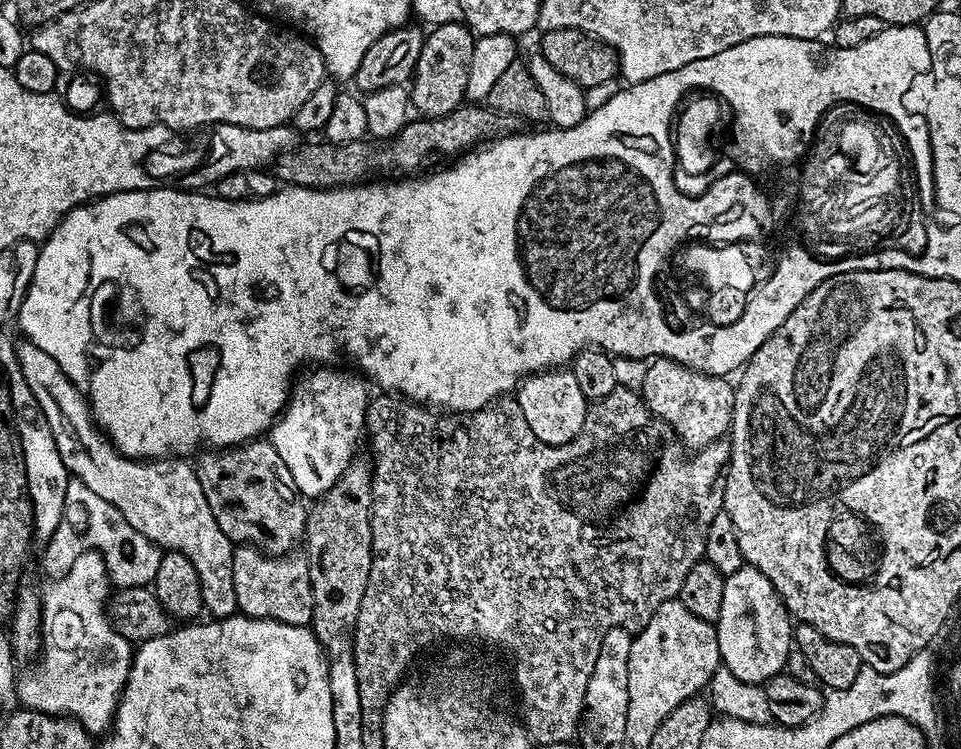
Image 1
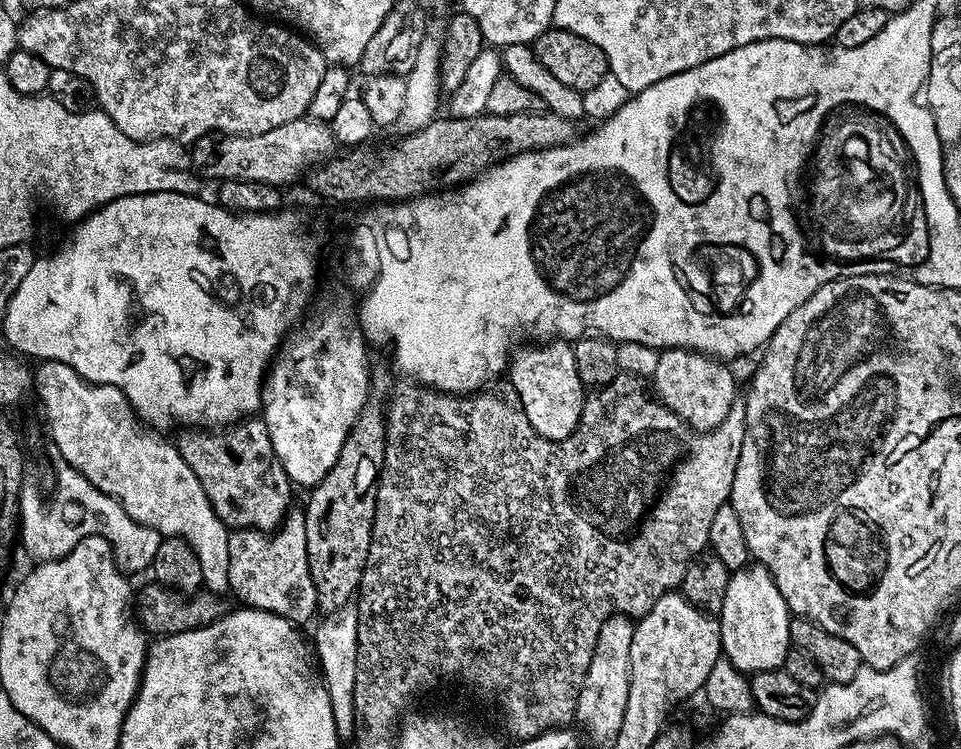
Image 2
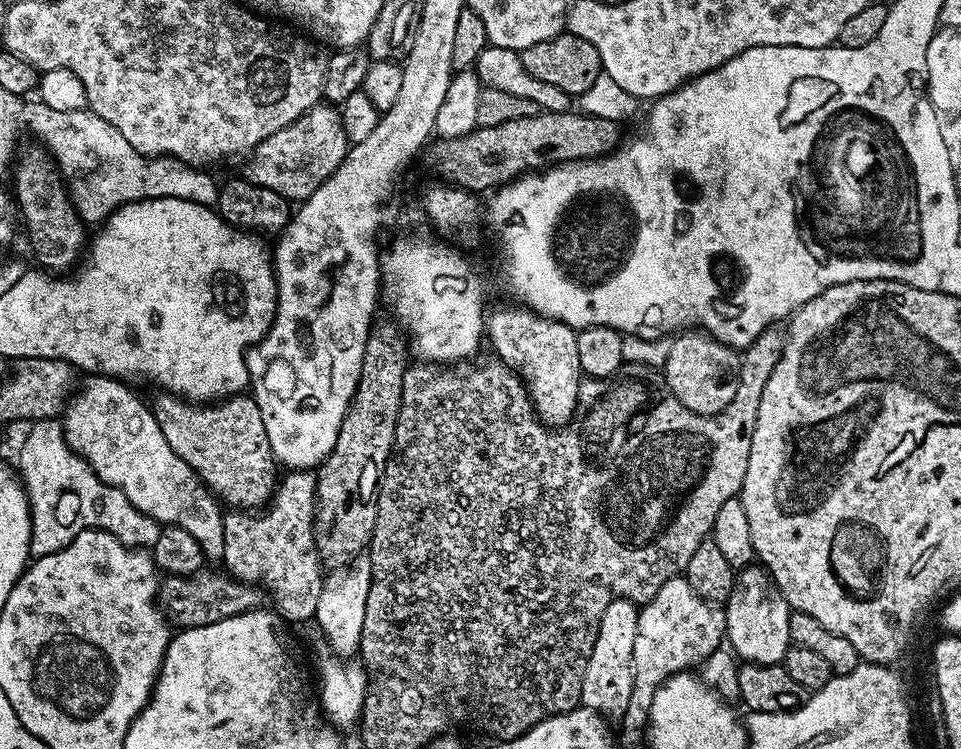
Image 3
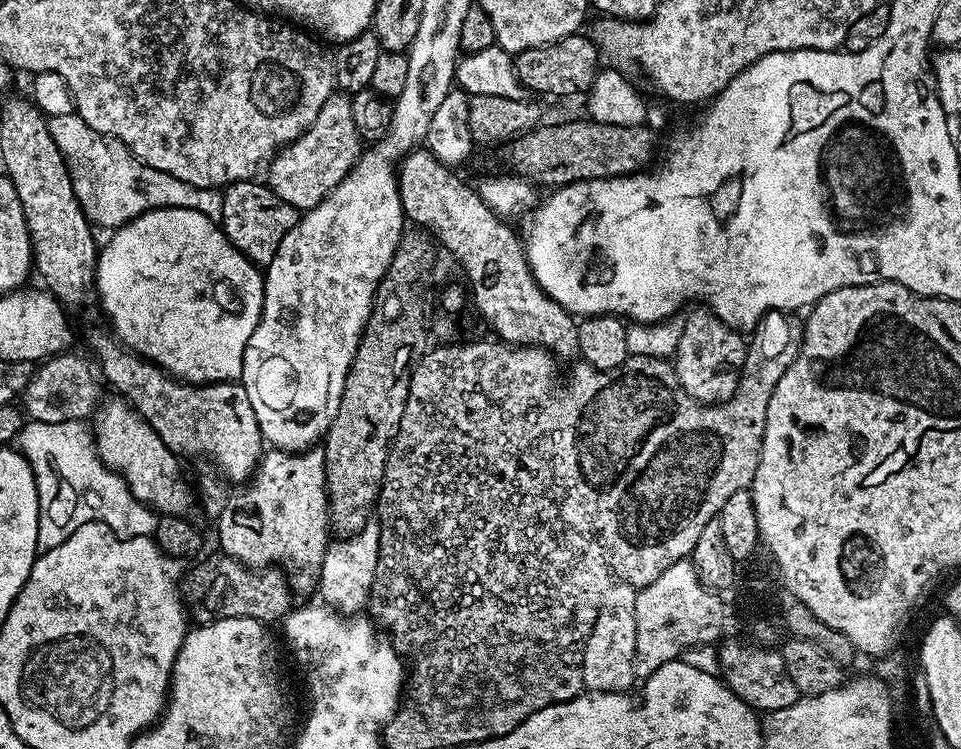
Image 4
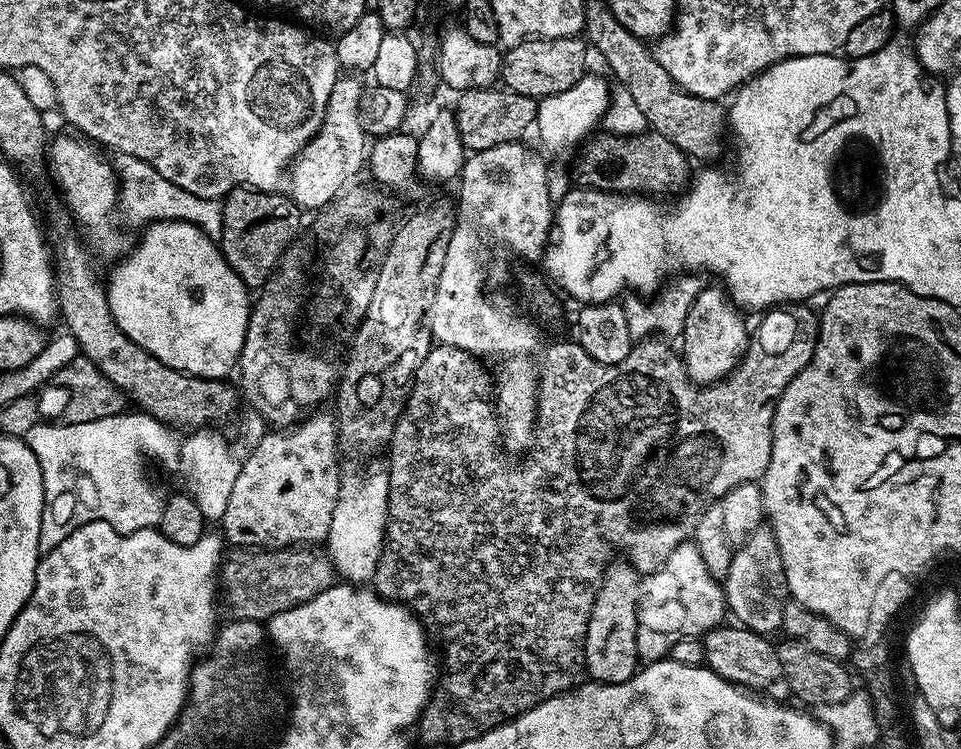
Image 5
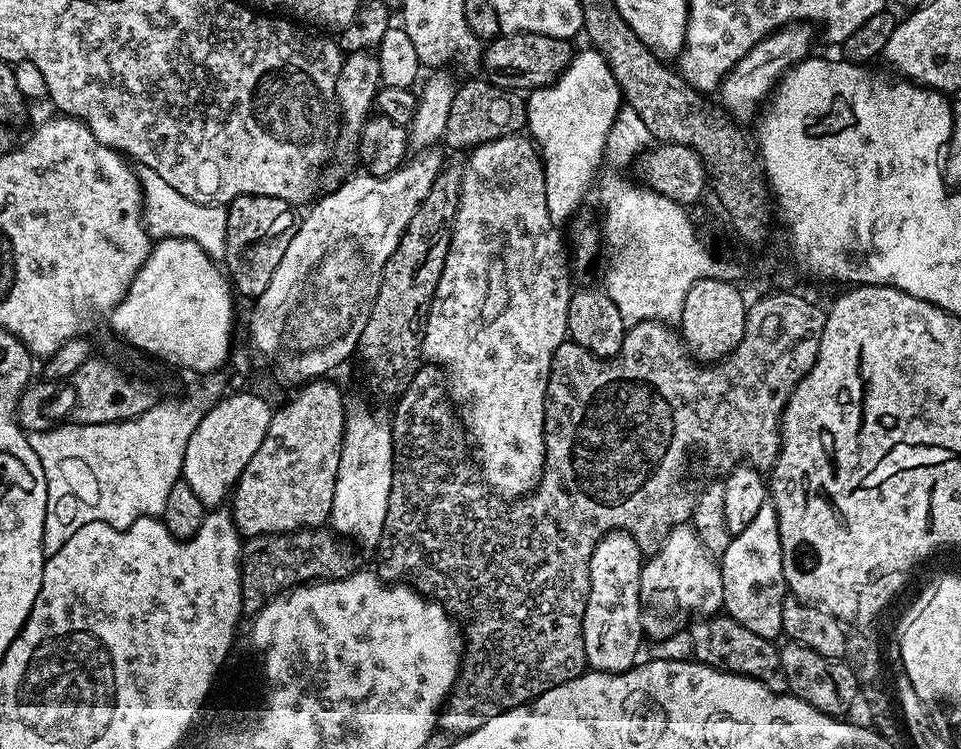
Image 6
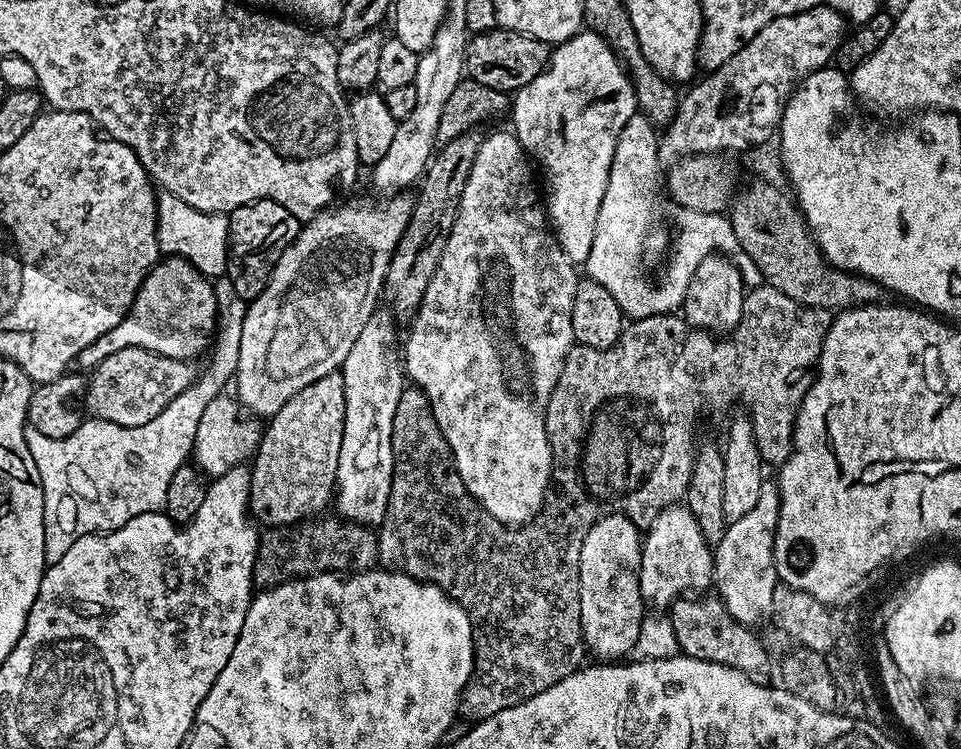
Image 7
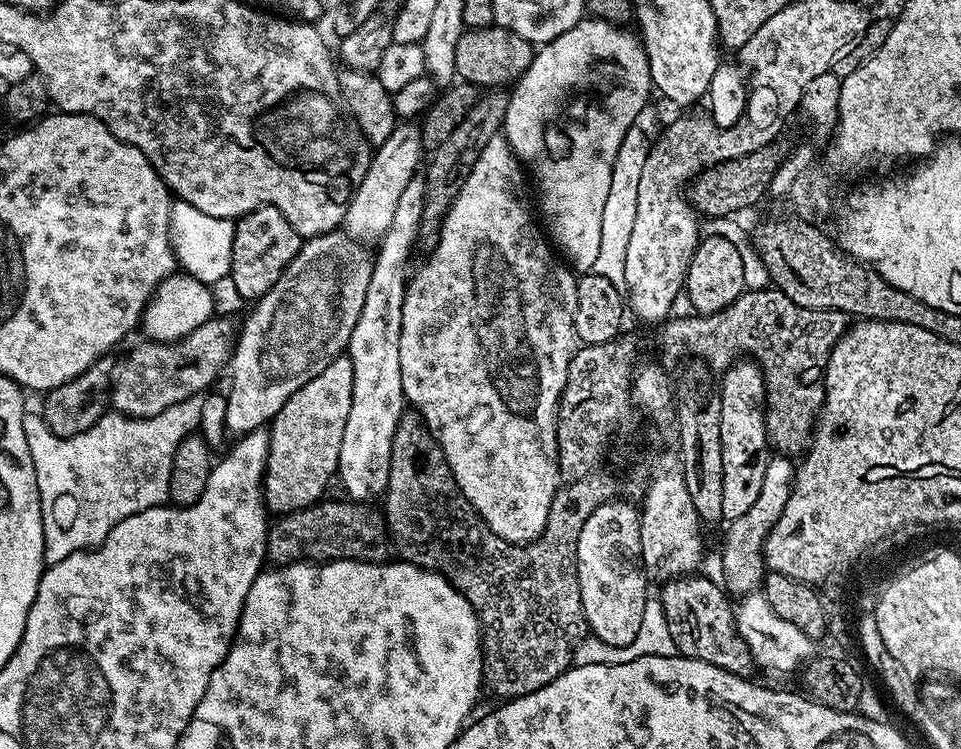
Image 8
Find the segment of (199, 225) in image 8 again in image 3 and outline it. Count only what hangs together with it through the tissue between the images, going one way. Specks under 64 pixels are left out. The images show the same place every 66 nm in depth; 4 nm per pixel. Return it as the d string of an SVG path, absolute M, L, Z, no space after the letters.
M33 102L28 108L28 128L37 136L33 137L51 152L68 186L72 205L85 225L99 225L116 209L137 200L173 196L211 205L217 199L218 184L204 173L207 171L183 164L181 160L143 156L122 138L122 134L118 134L118 130L114 130L114 126L110 126L110 122L98 118L98 114L91 110L50 110L50 106Z

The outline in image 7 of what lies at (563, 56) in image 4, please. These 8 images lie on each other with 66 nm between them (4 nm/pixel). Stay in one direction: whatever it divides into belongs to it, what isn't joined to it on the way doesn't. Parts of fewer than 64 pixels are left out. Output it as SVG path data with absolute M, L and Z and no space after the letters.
M497 26L490 32L477 32L469 39L464 52L464 71L467 79L482 82L482 86L490 86L490 90L515 94L522 86L534 82L538 74L542 74L549 59L550 48L543 40Z

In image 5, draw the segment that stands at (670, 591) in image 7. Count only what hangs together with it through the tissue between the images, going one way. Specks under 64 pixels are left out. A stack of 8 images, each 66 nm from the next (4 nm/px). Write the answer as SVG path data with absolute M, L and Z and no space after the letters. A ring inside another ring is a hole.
M687 540L680 543L664 559L664 562L641 581L642 590L652 590L642 594L644 606L680 606L682 626L688 636L702 636L712 628L719 627L727 617L727 604L723 585L715 580L706 566L703 565L702 554L698 553L696 544ZM666 596L666 598L656 598Z

